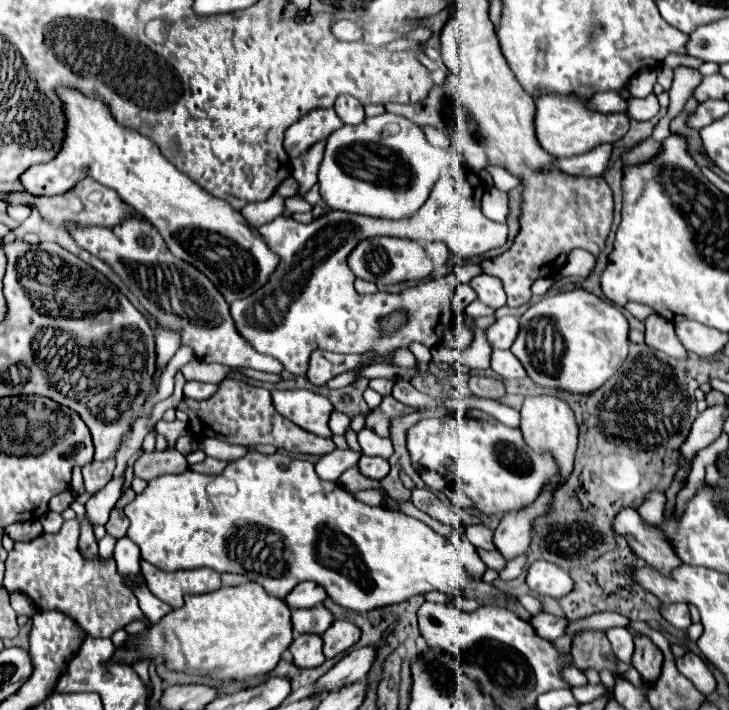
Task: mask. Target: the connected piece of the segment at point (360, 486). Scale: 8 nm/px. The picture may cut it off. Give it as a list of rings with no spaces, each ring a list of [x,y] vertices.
[[[349,468],[341,474],[339,484],[349,490],[349,492],[359,492],[359,490],[367,490],[367,488],[379,488],[377,480],[369,480],[365,478],[357,468]]]

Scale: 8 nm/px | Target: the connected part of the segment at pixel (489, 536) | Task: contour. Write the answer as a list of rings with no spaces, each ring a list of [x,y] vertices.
[[[471,524],[465,530],[467,530],[467,538],[471,540],[473,546],[485,548],[485,550],[495,550],[495,546],[493,546],[493,530],[489,530],[485,524]]]

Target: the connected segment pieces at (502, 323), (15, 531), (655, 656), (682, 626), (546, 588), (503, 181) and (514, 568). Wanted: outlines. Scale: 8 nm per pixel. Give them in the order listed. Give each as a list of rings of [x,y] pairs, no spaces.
[[[503,316],[495,320],[491,326],[487,326],[485,330],[487,342],[493,348],[511,348],[513,340],[517,338],[517,328],[519,328],[517,316]]]
[[[39,520],[20,521],[4,528],[4,535],[15,542],[29,541],[43,534],[43,527]]]
[[[635,636],[635,654],[633,654],[633,666],[641,672],[643,680],[653,684],[661,674],[663,654],[661,650],[643,636]]]
[[[687,604],[663,606],[661,614],[679,630],[687,630],[691,626],[691,616],[689,616],[689,606]]]
[[[541,560],[541,562],[533,562],[529,566],[527,586],[541,596],[561,598],[573,590],[573,580],[559,566]]]
[[[501,168],[495,170],[495,186],[497,186],[499,190],[505,190],[505,192],[507,192],[507,190],[511,190],[515,184],[517,184],[515,178],[509,176],[505,170],[501,170]]]
[[[519,556],[515,560],[509,560],[509,564],[501,570],[501,578],[505,578],[505,580],[517,578],[521,574],[521,570],[523,570],[525,564],[527,564],[527,556]]]

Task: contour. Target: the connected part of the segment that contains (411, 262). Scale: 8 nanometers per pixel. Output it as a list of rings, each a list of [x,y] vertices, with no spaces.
[[[375,236],[371,240],[361,240],[357,248],[347,258],[351,272],[357,278],[375,282],[375,284],[395,284],[395,282],[405,282],[405,280],[421,280],[431,274],[433,262],[431,258],[423,252],[423,248],[405,238],[393,238],[393,236]]]

